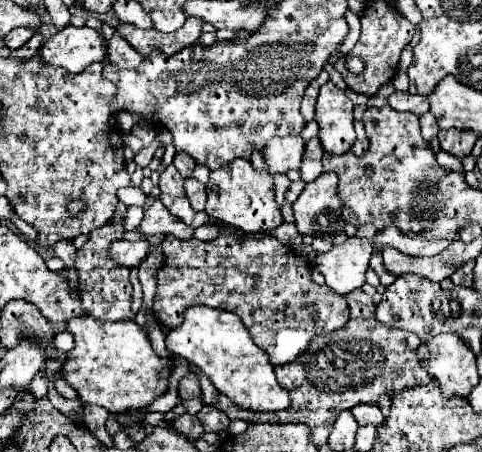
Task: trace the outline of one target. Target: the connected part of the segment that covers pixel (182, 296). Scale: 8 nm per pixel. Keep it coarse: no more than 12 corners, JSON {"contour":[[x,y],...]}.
{"contour":[[166,235],[152,309],[234,311],[270,363],[350,319],[274,235]]}

